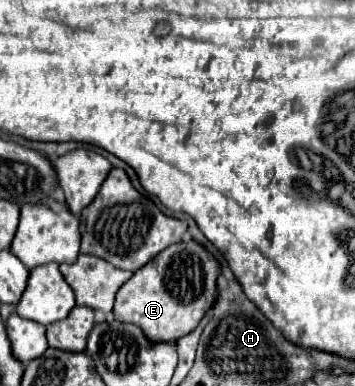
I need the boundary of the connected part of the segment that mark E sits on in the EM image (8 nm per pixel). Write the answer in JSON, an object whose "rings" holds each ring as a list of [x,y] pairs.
{"rings":[[[177,242],[139,268],[119,288],[113,308],[115,320],[139,326],[151,342],[173,342],[189,334],[213,306],[217,296],[217,276],[219,264],[203,246],[197,242]]]}

